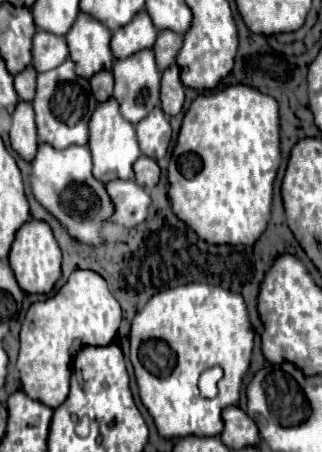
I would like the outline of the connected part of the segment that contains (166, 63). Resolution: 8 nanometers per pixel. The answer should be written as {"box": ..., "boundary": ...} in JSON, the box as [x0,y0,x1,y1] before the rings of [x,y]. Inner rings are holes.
{"box":[152,31,184,71],"boundary":[[[160,31],[158,33],[158,39],[152,49],[156,53],[156,63],[158,63],[160,71],[166,71],[174,63],[176,55],[180,51],[180,43],[184,43],[184,37],[174,31]]]}

